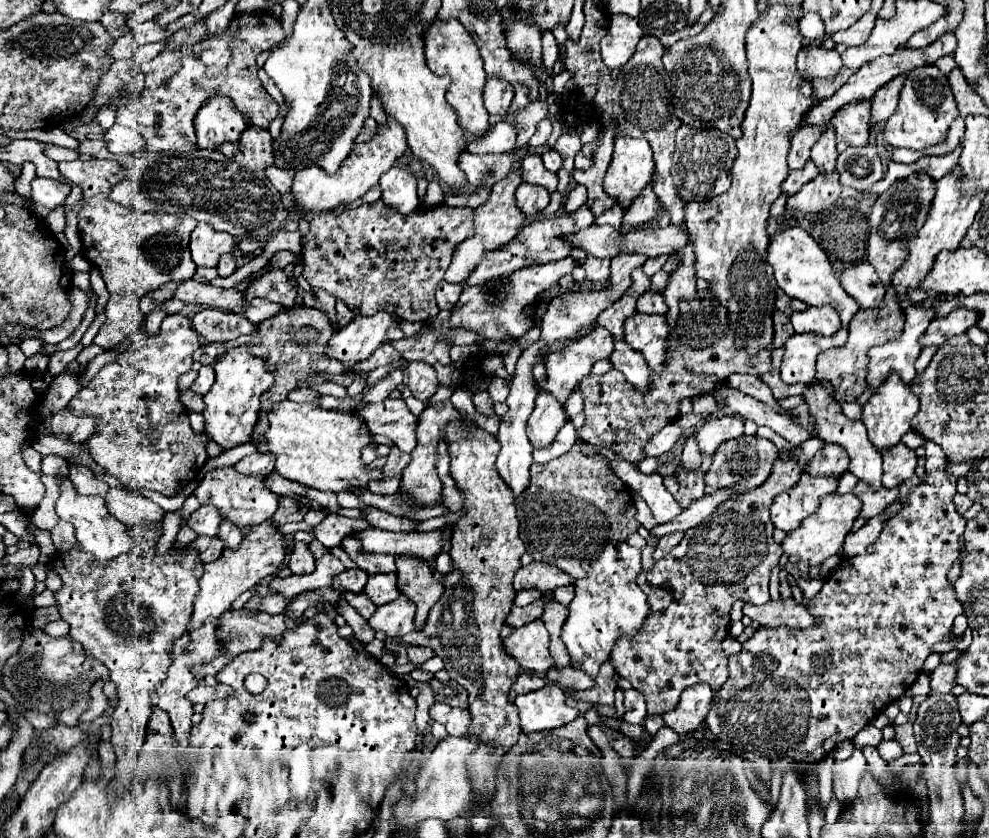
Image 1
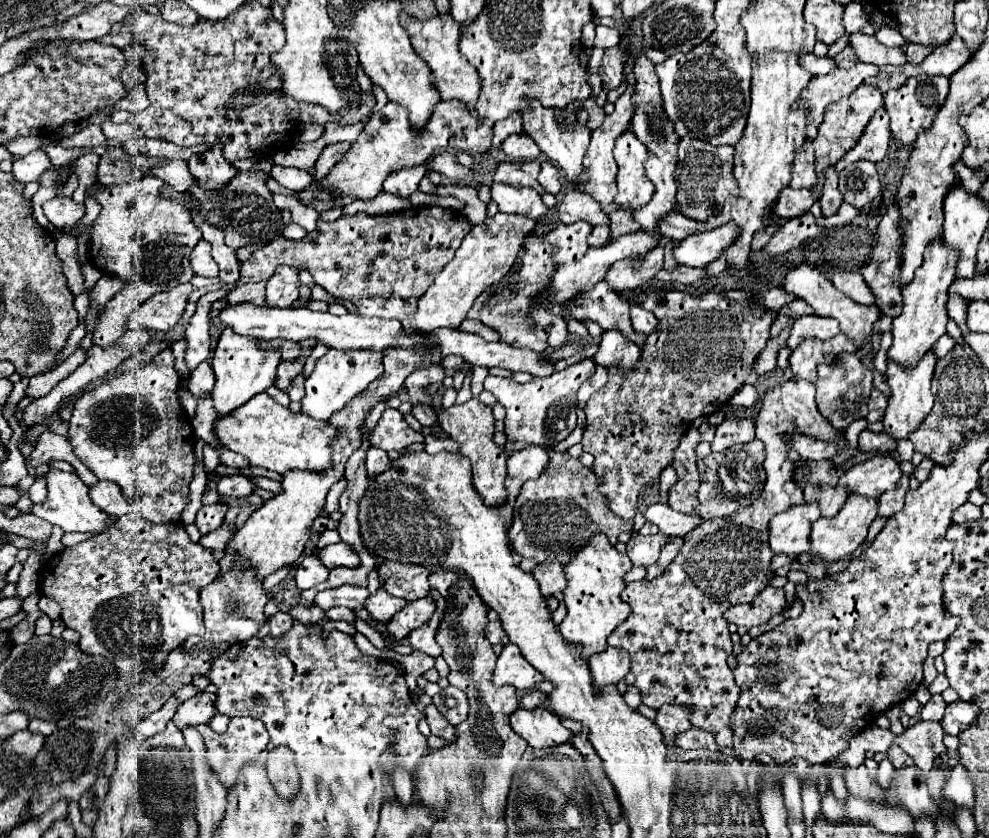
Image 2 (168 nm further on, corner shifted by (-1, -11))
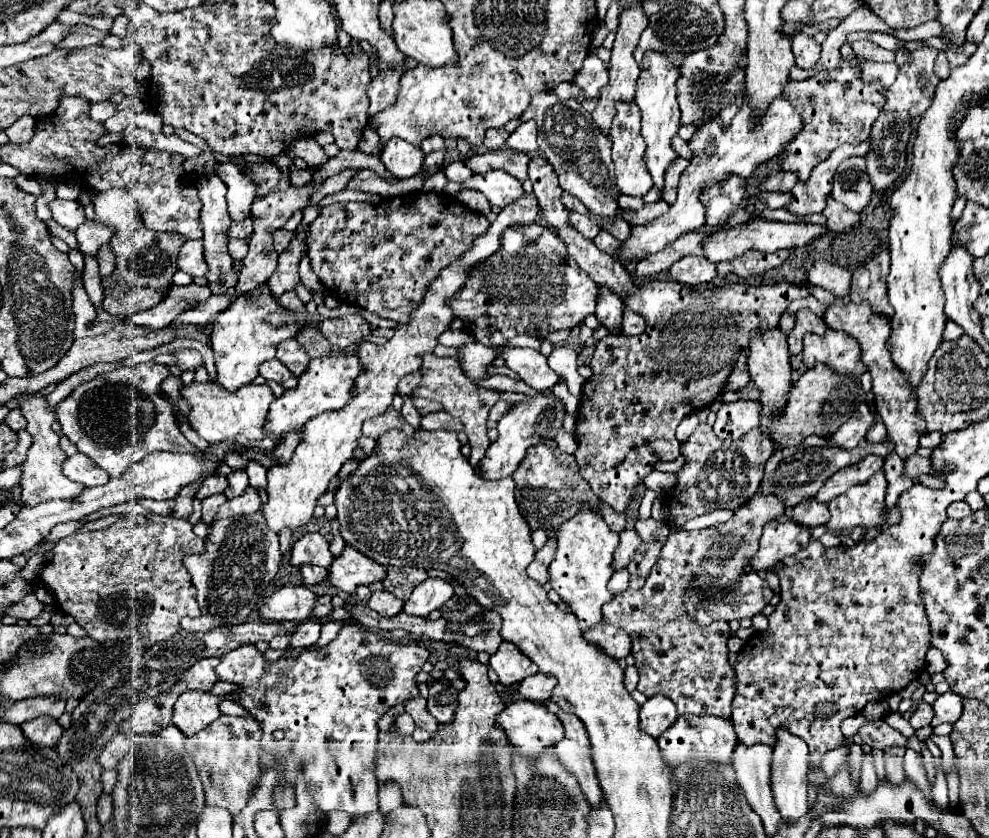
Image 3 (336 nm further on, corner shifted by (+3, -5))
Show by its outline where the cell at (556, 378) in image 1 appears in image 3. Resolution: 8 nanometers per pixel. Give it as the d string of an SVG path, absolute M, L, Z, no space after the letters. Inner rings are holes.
M538 393L538 395L526 395L524 401L514 403L506 415L500 417L498 421L498 439L492 443L486 451L484 461L480 463L480 473L486 479L504 479L516 471L520 461L526 455L526 449L530 445L538 445L542 441L552 439L558 429L562 429L566 415L566 405L560 397L554 393Z

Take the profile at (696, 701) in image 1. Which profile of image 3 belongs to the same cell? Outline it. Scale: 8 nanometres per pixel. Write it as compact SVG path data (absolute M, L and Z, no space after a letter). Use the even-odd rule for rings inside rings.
M662 695L650 697L640 709L640 729L658 739L678 717L676 705Z

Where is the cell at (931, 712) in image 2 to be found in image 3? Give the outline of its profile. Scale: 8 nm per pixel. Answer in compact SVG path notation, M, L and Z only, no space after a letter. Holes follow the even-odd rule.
M920 701L920 703L916 705L912 717L910 717L910 725L912 725L914 729L918 729L918 727L928 727L930 721L932 721L932 717L934 717L934 709L932 709L932 705Z

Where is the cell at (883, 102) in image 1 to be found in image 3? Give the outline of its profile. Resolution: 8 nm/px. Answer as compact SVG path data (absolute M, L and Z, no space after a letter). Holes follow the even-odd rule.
M866 139L858 145L844 143L844 145L836 147L826 161L822 161L820 165L814 167L808 181L798 181L794 185L794 189L792 189L794 199L790 201L790 205L786 205L786 209L796 215L820 213L826 207L826 197L832 189L836 167L850 157L856 157L856 155L866 157L866 153L870 151L870 145L872 145L872 139Z

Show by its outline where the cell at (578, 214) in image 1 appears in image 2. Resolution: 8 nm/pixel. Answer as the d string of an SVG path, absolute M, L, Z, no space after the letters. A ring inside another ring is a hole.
M598 225L598 227L594 227L594 231L592 231L592 235L590 235L590 245L594 245L594 247L604 247L606 243L610 243L610 227L608 225Z

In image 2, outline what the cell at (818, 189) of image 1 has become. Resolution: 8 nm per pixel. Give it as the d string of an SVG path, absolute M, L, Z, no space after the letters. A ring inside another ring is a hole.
M806 213L806 215L802 215L802 217L794 217L794 219L790 219L786 225L782 225L782 227L772 235L772 239L764 245L764 251L766 251L770 257L788 253L790 249L798 247L798 245L804 243L806 239L818 237L822 231L824 231L824 229L816 225L816 219L814 219L812 213Z

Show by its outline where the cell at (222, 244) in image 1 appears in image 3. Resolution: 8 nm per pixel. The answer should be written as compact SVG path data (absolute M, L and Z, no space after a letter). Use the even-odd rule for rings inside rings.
M202 239L188 240L182 246L178 255L178 269L190 273L192 277L204 277L208 273Z

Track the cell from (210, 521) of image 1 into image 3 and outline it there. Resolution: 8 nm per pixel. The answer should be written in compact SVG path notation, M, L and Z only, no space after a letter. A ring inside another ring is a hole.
M212 495L212 497L204 499L204 501L202 501L202 523L210 525L212 519L214 519L214 515L216 515L216 511L218 511L218 507L220 507L224 501L226 501L224 495Z

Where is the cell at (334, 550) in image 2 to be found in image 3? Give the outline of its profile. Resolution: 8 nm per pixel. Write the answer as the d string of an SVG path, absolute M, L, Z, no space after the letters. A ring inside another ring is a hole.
M306 533L300 537L292 547L292 565L300 567L304 563L330 567L334 561L334 555L328 549L328 539L324 539L320 533Z

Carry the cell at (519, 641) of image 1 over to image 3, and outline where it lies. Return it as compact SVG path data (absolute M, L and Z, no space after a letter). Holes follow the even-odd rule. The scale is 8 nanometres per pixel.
M502 641L498 651L490 657L490 667L496 671L500 683L504 685L522 681L538 673L538 667L518 647L514 647L508 641Z

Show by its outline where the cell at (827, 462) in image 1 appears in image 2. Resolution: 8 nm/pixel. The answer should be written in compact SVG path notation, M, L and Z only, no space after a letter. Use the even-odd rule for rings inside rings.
M806 487L806 503L818 503L822 517L834 517L848 497L846 487Z

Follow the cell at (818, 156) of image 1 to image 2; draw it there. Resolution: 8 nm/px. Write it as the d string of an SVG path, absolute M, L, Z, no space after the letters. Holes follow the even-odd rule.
M832 167L824 169L824 193L820 197L820 207L822 207L822 215L830 217L836 215L840 205L842 205L842 193L838 191L838 173Z

